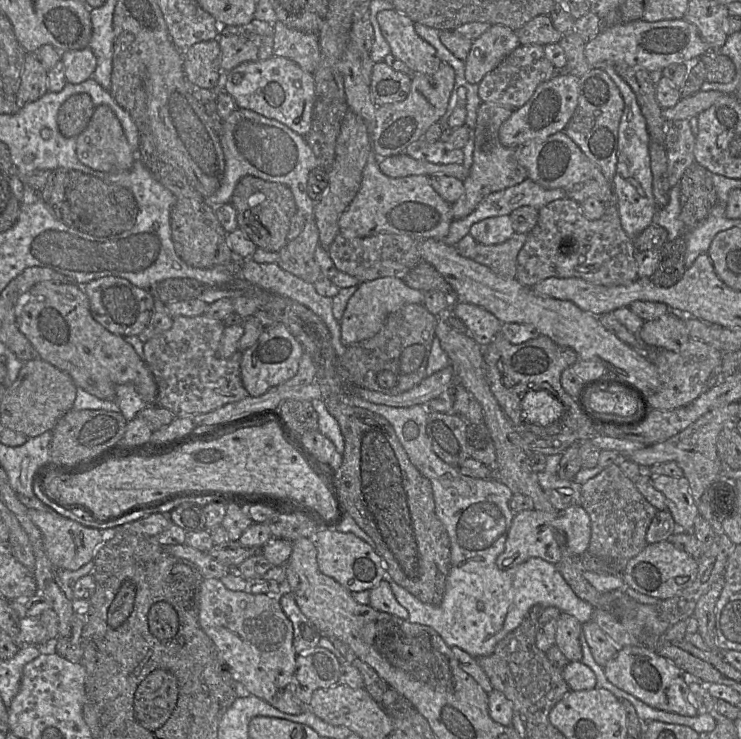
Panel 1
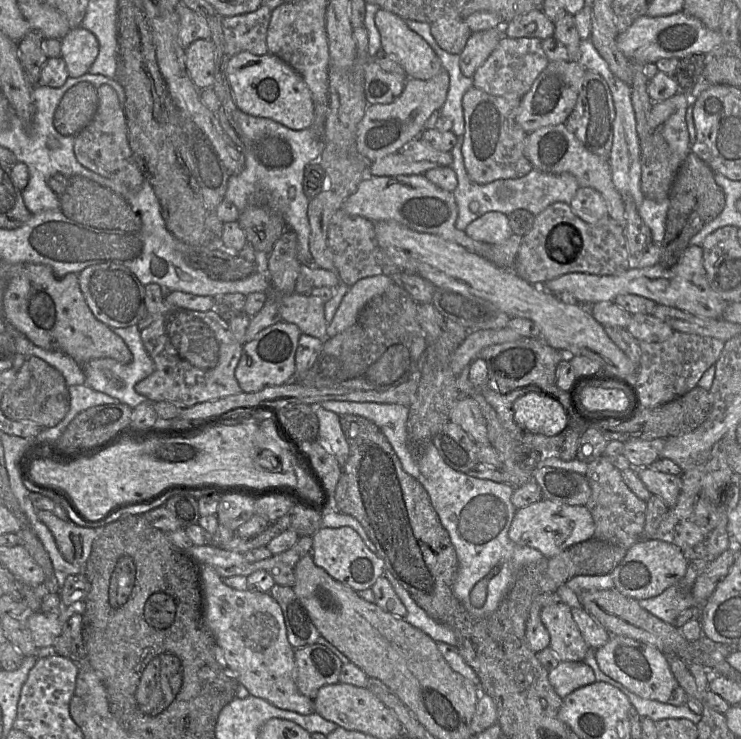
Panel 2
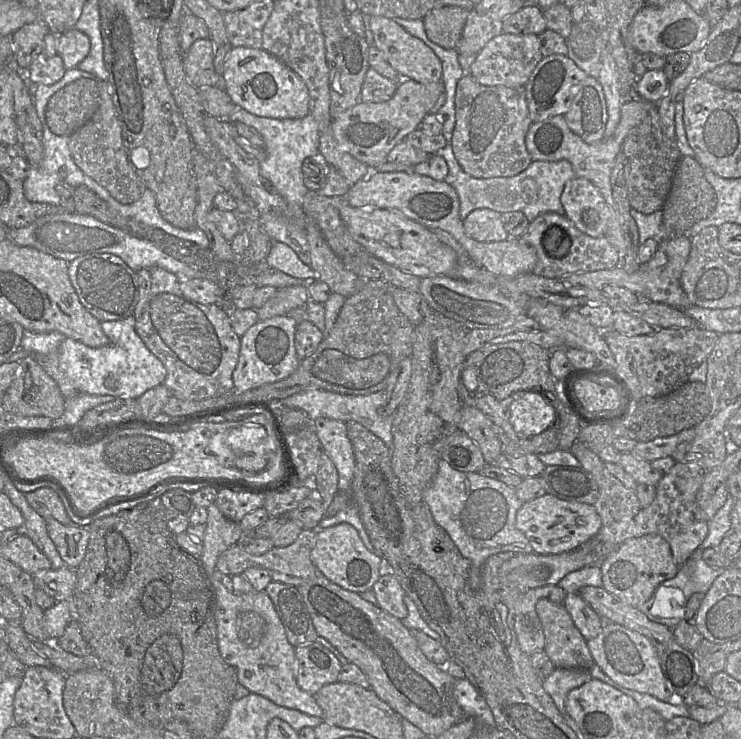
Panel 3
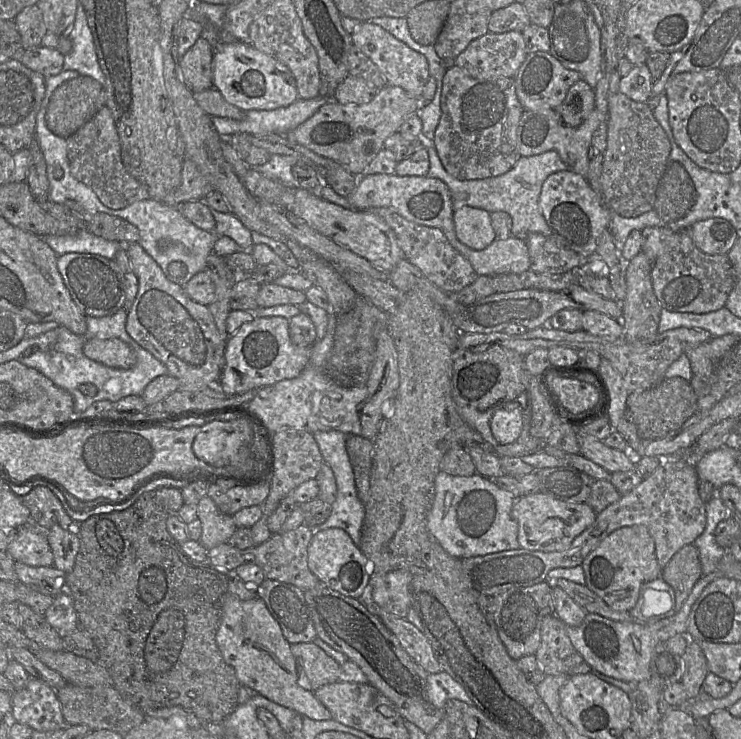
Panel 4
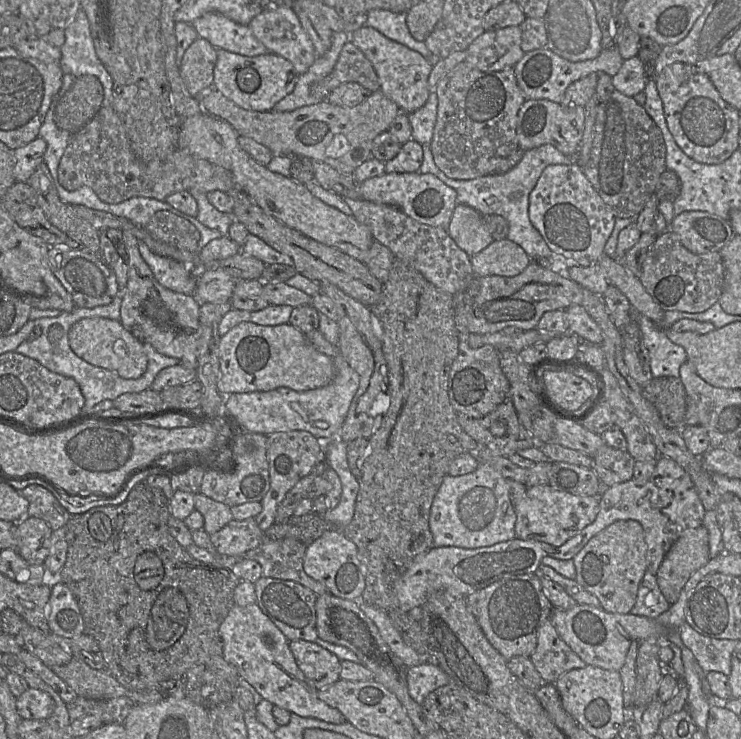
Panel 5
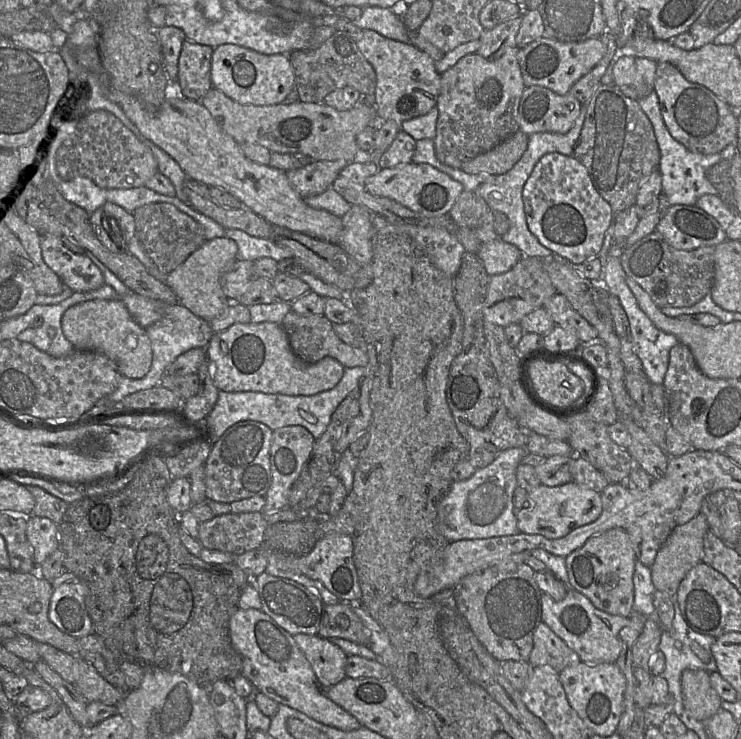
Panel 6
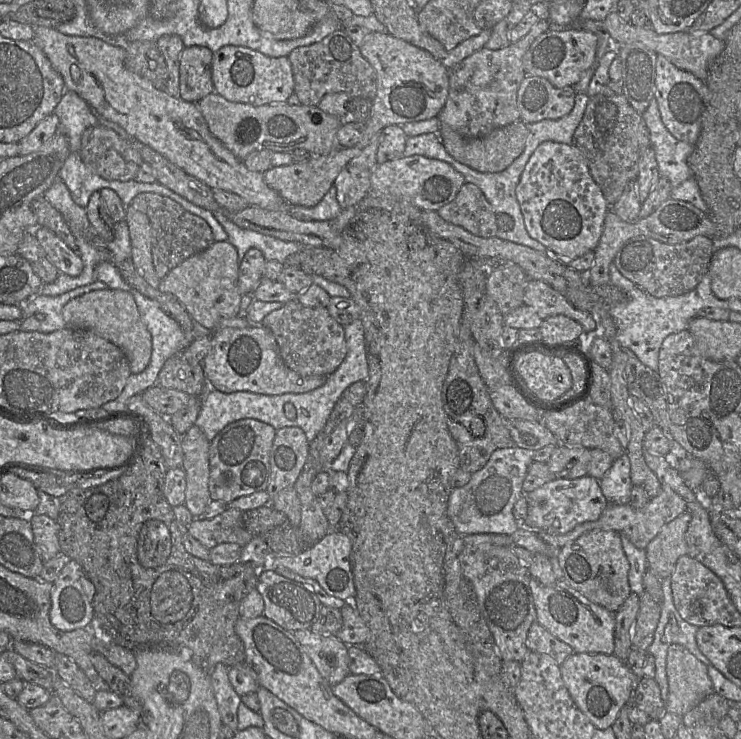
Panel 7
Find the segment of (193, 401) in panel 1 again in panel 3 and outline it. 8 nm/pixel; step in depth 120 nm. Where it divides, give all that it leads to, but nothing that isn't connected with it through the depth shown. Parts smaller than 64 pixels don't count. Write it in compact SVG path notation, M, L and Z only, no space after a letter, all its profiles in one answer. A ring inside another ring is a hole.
M163 268L151 269L150 276L151 288L141 316L135 318L135 331L147 346L147 348L163 363L167 374L162 384L164 384L168 388L172 396L175 396L176 398L179 398L181 400L200 401L231 392L233 389L232 374L237 365L240 351L240 337L237 336L232 329L229 315L221 310L216 304L203 305L187 298L181 291L181 282L178 280L177 276Z

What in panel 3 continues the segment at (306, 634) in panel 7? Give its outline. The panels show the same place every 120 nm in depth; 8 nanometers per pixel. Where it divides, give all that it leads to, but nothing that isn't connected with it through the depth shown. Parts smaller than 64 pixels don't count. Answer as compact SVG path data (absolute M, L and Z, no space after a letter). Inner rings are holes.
M321 644L295 647L298 664L297 684L305 692L315 695L322 687L338 680L342 665L336 656Z

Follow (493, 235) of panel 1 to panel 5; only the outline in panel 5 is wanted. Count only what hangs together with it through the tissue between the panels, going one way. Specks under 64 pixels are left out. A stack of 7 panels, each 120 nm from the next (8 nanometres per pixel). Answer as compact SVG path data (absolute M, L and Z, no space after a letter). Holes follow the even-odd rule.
M457 204L447 227L449 236L470 257L493 242L484 217L468 205Z

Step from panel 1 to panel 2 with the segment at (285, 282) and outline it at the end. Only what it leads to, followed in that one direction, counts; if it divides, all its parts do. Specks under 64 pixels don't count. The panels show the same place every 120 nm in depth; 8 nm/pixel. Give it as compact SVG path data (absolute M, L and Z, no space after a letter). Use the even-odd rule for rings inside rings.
M293 293L280 297L282 320L296 324L302 333L324 341L328 338L325 302L313 295Z

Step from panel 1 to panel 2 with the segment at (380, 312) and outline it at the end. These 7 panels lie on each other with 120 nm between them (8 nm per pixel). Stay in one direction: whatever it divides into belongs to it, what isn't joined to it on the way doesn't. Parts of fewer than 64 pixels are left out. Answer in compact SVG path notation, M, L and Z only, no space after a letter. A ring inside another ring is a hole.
M381 274L364 277L350 286L328 324L328 337L333 337L352 326L364 307L393 283L390 276Z

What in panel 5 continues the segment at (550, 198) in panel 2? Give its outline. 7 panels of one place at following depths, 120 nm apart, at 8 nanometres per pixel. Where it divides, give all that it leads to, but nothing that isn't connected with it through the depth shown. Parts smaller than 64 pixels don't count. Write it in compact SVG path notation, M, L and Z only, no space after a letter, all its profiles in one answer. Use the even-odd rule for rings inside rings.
M544 144L525 151L521 161L506 173L495 173L470 180L460 180L449 178L436 166L431 145L421 145L423 148L423 161L419 169L420 173L433 174L453 188L457 193L457 204L468 205L482 216L491 214L503 216L509 225L506 238L521 246L532 261L549 262L552 260L554 253L549 249L543 237L529 219L529 196L547 166L571 164L574 163L574 157L561 153L551 144Z

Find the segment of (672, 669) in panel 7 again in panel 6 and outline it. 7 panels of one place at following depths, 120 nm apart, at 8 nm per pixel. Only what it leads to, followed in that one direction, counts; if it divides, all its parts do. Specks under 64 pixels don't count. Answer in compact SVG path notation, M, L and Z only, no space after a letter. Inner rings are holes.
M685 669L681 675L681 693L686 712L704 721L721 708L722 699L710 684L710 673L702 669Z

